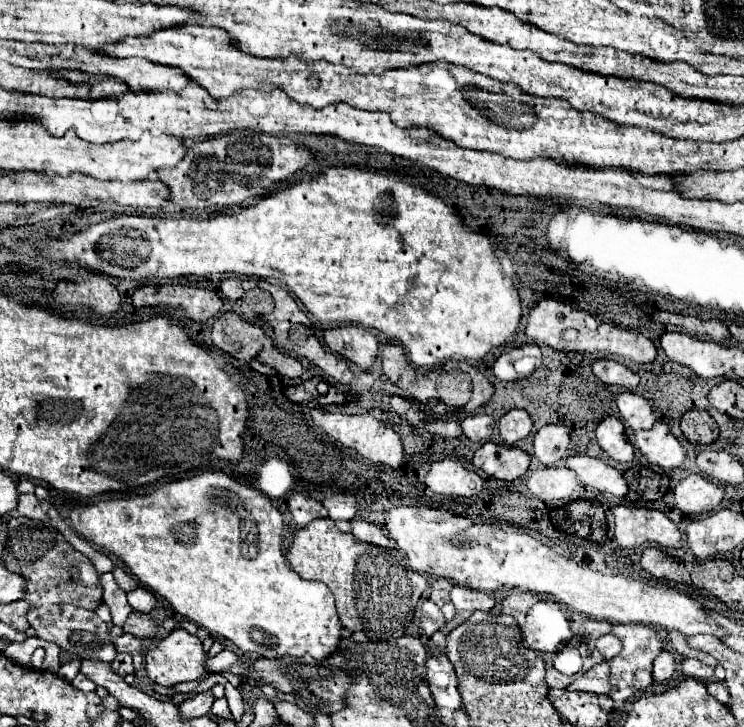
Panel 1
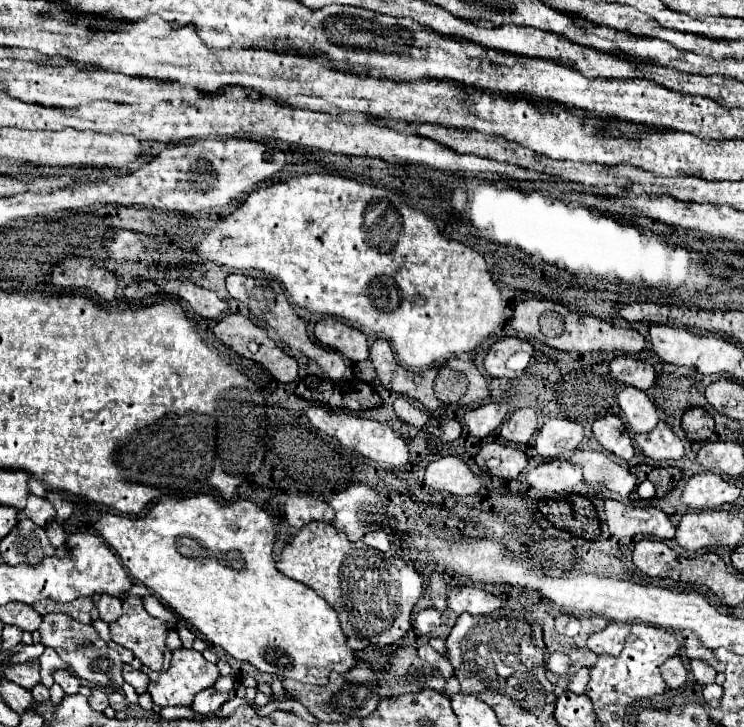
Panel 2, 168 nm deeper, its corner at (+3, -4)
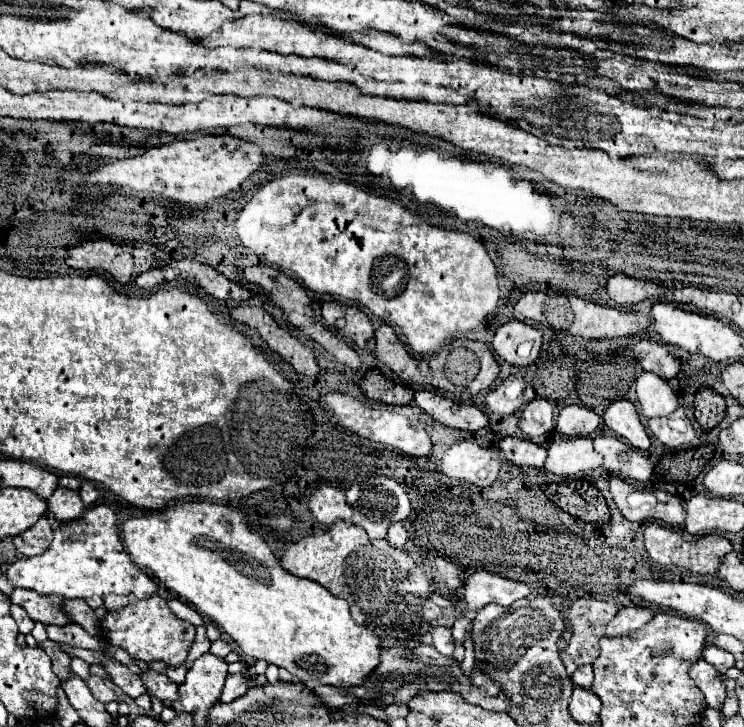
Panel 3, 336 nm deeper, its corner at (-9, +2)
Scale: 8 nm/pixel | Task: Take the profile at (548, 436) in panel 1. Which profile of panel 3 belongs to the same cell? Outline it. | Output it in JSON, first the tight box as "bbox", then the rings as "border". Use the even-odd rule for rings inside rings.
{"bbox":[556,405,602,437],"border":[[[566,405],[558,415],[556,429],[566,437],[590,435],[600,425],[600,421],[602,417],[584,405]]]}

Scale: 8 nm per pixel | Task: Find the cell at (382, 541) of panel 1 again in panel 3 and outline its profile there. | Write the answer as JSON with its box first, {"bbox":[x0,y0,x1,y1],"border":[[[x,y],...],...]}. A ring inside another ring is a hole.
{"bbox":[386,523,408,549],"border":[[[392,523],[392,527],[388,529],[388,537],[386,539],[388,539],[388,543],[392,547],[402,549],[404,543],[406,543],[406,539],[408,539],[408,533],[406,533],[406,529],[404,529],[402,523]]]}

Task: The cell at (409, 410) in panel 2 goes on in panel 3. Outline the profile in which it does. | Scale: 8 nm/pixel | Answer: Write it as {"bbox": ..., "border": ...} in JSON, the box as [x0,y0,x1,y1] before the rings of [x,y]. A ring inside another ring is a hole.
{"bbox":[414,391,490,431],"border":[[[418,391],[414,395],[416,405],[432,415],[434,421],[454,427],[454,429],[464,429],[464,431],[478,431],[490,423],[488,415],[476,407],[476,405],[458,405],[448,397],[442,397],[440,393],[434,391]]]}

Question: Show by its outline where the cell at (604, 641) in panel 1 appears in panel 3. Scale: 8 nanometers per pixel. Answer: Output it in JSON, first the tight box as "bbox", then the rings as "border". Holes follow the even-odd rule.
{"bbox":[606,607,654,637],"border":[[[622,607],[618,611],[618,615],[608,623],[606,635],[610,635],[610,637],[626,635],[626,633],[646,625],[652,617],[654,617],[654,611],[650,607]]]}

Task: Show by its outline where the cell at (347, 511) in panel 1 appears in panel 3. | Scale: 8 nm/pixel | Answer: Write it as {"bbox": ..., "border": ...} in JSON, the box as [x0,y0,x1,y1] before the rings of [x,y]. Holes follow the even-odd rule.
{"bbox":[346,477,410,539],"border":[[[376,477],[372,481],[368,481],[368,483],[352,485],[346,491],[346,499],[354,509],[352,523],[362,527],[368,533],[370,539],[384,539],[390,523],[404,521],[410,515],[410,501],[408,501],[406,491],[402,489],[400,483],[396,483],[396,481],[388,479],[388,477]]]}

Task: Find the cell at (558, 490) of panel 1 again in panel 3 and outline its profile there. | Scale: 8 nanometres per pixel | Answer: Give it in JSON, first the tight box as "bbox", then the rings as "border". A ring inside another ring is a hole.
{"bbox":[546,437,602,477],"border":[[[590,437],[556,439],[548,447],[546,469],[560,477],[578,477],[584,471],[592,471],[602,465],[600,455],[594,451]]]}

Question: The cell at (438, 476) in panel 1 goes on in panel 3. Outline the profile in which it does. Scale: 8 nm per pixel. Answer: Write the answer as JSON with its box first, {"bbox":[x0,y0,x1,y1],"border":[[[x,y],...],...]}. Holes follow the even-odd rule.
{"bbox":[442,441,502,487],"border":[[[472,441],[454,443],[442,457],[442,473],[446,473],[446,477],[462,477],[482,487],[488,487],[492,481],[496,481],[500,465],[502,459],[498,453],[482,449],[478,447],[478,443]]]}

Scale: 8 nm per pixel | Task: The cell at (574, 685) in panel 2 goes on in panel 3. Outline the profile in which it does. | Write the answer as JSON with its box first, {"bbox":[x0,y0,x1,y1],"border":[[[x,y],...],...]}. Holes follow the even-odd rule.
{"bbox":[572,665,592,689],"border":[[[580,665],[580,667],[574,671],[572,681],[574,681],[574,685],[578,685],[578,687],[590,689],[590,685],[592,685],[592,665]]]}

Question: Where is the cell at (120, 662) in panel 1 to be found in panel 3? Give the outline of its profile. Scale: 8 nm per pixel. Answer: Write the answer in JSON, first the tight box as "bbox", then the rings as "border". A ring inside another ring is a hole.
{"bbox":[140,671,178,701],"border":[[[144,671],[140,677],[148,689],[148,695],[158,697],[162,701],[176,701],[178,699],[178,685],[172,683],[164,673]]]}

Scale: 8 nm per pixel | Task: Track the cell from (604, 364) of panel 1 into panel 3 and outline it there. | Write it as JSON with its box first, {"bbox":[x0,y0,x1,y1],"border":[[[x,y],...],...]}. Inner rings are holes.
{"bbox":[634,339,680,379],"border":[[[640,339],[636,345],[634,345],[634,353],[640,361],[640,365],[644,367],[644,371],[652,371],[656,375],[660,375],[662,379],[672,379],[678,375],[680,371],[680,359],[674,357],[674,353],[654,341],[654,339]]]}

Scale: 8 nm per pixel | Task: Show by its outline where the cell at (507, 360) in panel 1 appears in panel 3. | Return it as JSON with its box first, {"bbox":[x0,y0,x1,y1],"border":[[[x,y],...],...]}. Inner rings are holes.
{"bbox":[492,321,542,365],"border":[[[508,321],[494,333],[492,347],[498,357],[512,365],[530,365],[536,361],[542,345],[542,333],[522,321]]]}

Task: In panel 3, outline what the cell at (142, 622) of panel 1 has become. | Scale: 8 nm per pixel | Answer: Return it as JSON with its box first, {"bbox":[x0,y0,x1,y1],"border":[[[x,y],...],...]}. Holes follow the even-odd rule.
{"bbox":[100,595,196,667],"border":[[[152,595],[144,601],[136,597],[128,597],[128,599],[130,603],[124,609],[108,611],[104,621],[100,621],[100,629],[106,641],[112,643],[114,647],[124,649],[132,659],[140,659],[140,661],[160,659],[166,665],[180,667],[186,661],[188,651],[194,643],[194,633],[196,633],[194,625],[178,619],[168,609],[166,599],[162,599],[160,595]]]}

